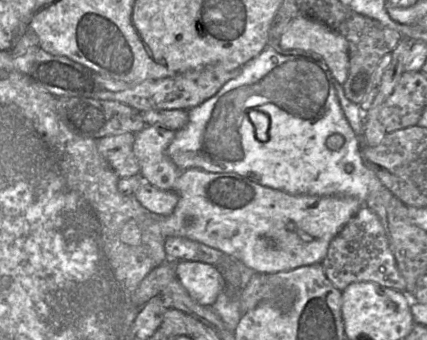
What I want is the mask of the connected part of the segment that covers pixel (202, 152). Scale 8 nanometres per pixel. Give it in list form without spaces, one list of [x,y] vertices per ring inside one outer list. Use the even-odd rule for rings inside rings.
[[[267,47],[245,63],[239,75],[224,84],[213,97],[187,111],[188,123],[176,131],[167,149],[167,155],[180,170],[198,168],[213,173],[236,173],[293,195],[340,194],[361,199],[369,190],[371,170],[362,159],[361,140],[343,113],[330,69],[318,55],[286,55]],[[250,110],[258,110],[268,116],[270,126],[266,141],[255,136],[247,117]],[[335,134],[344,138],[344,144],[337,150],[331,150],[327,139]]]

